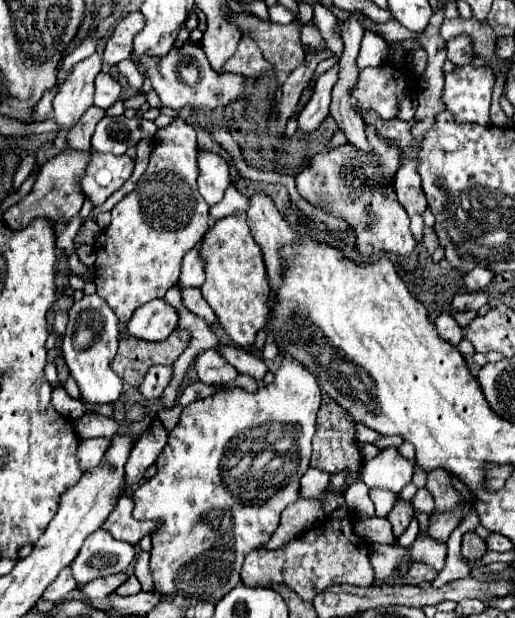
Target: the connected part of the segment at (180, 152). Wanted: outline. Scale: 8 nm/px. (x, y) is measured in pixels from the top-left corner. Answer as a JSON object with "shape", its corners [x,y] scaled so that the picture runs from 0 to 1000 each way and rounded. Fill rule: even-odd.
{"shape":[[[348,191],[305,210],[285,275],[262,307],[216,340],[216,362],[184,392],[188,476],[239,524],[250,521],[270,495],[317,482],[348,456],[351,417],[406,372],[406,333],[383,307],[379,227],[379,210]]]}

